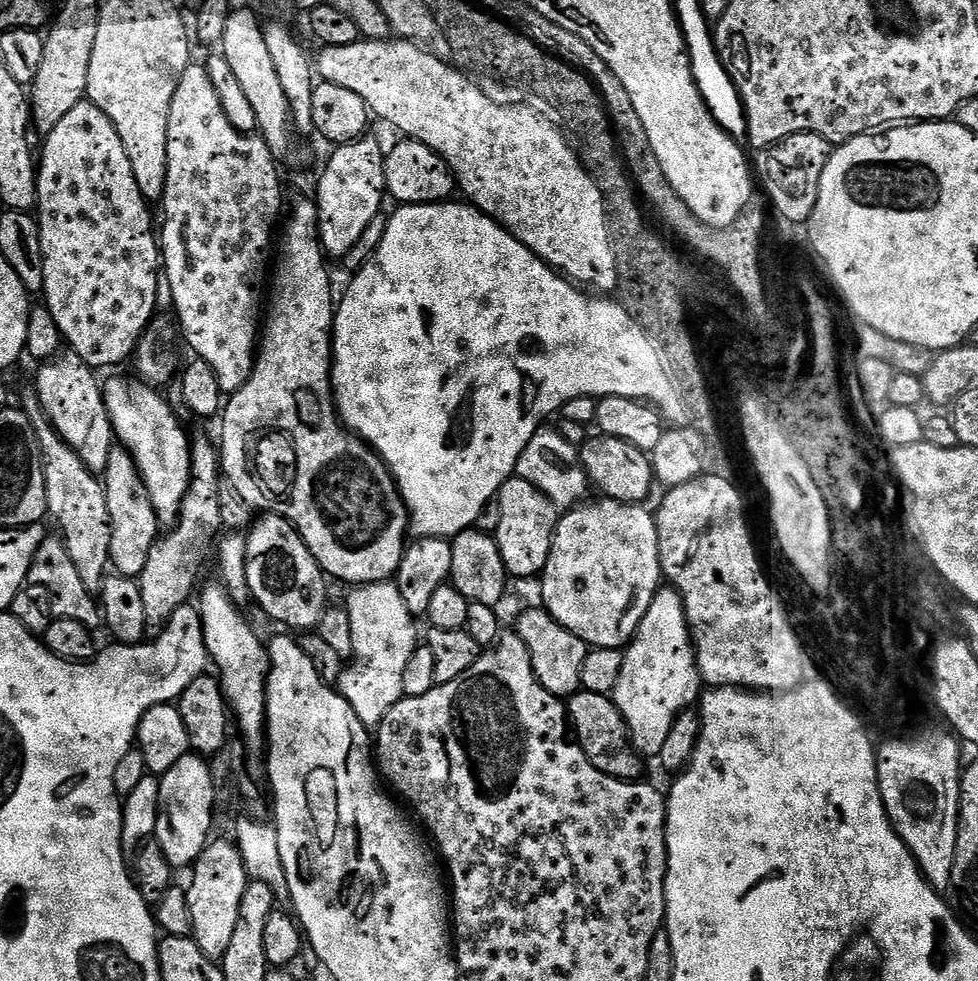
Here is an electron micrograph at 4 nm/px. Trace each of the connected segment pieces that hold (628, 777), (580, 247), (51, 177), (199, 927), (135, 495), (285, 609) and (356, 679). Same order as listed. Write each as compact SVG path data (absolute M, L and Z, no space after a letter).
M581 690L567 697L566 711L570 717L570 728L574 733L575 743L579 744L595 768L602 770L602 774L625 782L636 782L643 777L640 775L644 772L645 761L632 748L626 722L612 699Z
M361 38L350 46L324 46L319 50L320 57L314 60L315 75L323 82L334 82L334 86L354 90L354 94L366 102L375 119L377 116L390 127L397 128L401 137L430 146L430 150L446 162L456 179L457 189L461 193L464 191L463 199L471 207L498 221L522 242L522 246L538 254L538 258L577 285L596 294L616 292L616 259L612 253L604 196L598 190L596 179L584 169L577 149L559 127L556 129L532 108L523 108L520 104L495 104L475 84L477 81L471 75L447 60L439 60L427 48L411 40Z
M86 98L86 99L84 99L84 101L82 101L82 102L81 102L81 104L79 104L79 105L78 105L78 106L74 106L74 110L70 110L70 114L66 114L66 118L62 118L62 122L58 122L58 126L54 126L54 130L50 130L50 131L49 131L49 132L48 132L48 133L46 133L46 135L45 135L45 136L44 136L44 137L43 137L43 140L44 140L44 149L42 149L42 150L41 150L41 152L40 152L40 149L39 149L39 152L38 152L38 171L37 171L37 174L36 174L36 189L37 189L37 190L38 190L38 198L37 198L37 199L36 199L36 208L37 208L37 209L38 209L38 223L39 223L39 225L40 225L40 237L41 237L41 238L42 238L42 258L43 258L43 259L44 259L44 291L43 291L43 293L42 293L42 299L44 299L44 300L43 300L43 303L44 303L44 304L45 304L45 305L46 305L46 306L47 306L47 308L48 308L48 309L49 309L49 310L50 310L50 314L54 314L54 322L58 322L58 330L59 330L59 331L60 331L60 333L61 333L61 334L62 334L62 338L63 338L63 339L64 339L64 344L65 344L65 345L67 345L67 347L68 347L68 348L69 348L69 349L70 349L70 351L72 351L72 352L73 352L73 353L74 353L74 354L75 354L75 355L76 355L76 356L77 356L77 357L78 357L78 358L82 358L82 362L86 362L86 363L87 363L87 364L88 364L88 367L89 367L89 368L91 368L91 369L93 369L93 370L101 370L101 369L100 369L100 368L112 368L112 367L114 367L114 366L115 366L115 364L120 364L120 363L122 363L122 362L123 362L123 360L124 360L124 359L126 359L126 358L127 358L127 356L128 356L128 359L129 359L129 357L131 357L131 356L132 356L132 355L133 355L133 353L135 353L135 351L136 351L136 346L137 346L137 344L139 344L139 343L140 343L140 339L141 339L141 338L142 338L142 337L144 337L144 332L145 332L145 330L146 330L146 329L147 329L147 328L148 328L148 324L149 324L149 323L150 323L150 321L151 321L151 320L152 320L152 319L154 319L154 317L155 317L155 316L156 316L156 315L157 315L157 312L158 312L158 305L157 305L157 302L156 302L156 291L157 291L157 290L158 290L158 282L159 282L159 281L160 281L160 279L161 279L161 278L162 278L162 253L161 253L161 251L160 251L160 245L159 245L159 243L158 243L158 236L157 236L157 233L156 233L156 232L155 232L155 231L154 231L154 224L153 224L153 228L152 228L152 212L151 212L151 210L150 210L150 209L148 209L148 208L151 208L151 207L150 207L150 204L149 204L149 201L147 201L147 200L145 200L145 199L144 199L144 195L143 195L143 194L142 194L142 190L138 190L138 182L134 182L134 170L130 170L130 158L126 158L126 146L122 146L122 138L118 138L118 130L114 130L114 122L110 122L110 118L106 118L106 114L102 114L102 110L98 110L98 106L94 106L94 105L93 105L93 104L92 104L92 101L91 101L91 100L89 100L89 99L87 99L87 98Z
M213 839L190 869L192 881L186 884L190 906L191 937L210 959L219 961L226 954L234 929L238 926L238 906L250 883L239 848L231 839Z
M113 447L108 469L102 474L102 483L106 494L106 506L110 506L111 567L119 575L139 578L142 566L146 566L146 558L150 558L150 550L156 545L162 525L156 519L156 511L146 490L146 482L142 482L138 466L132 460L132 455L125 452L123 447Z
M277 514L257 519L247 533L246 543L246 578L254 603L285 629L315 629L330 604L329 581L288 517Z
M382 582L378 584L359 585L355 587L346 603L346 609L350 618L350 632L352 632L352 642L354 644L353 658L343 667L339 676L336 688L348 702L359 720L369 730L379 729L382 718L403 699L402 690L403 671L410 662L410 657L414 654L416 647L419 647L418 632L416 630L416 620L406 608L405 599L402 598L401 590L392 582Z

